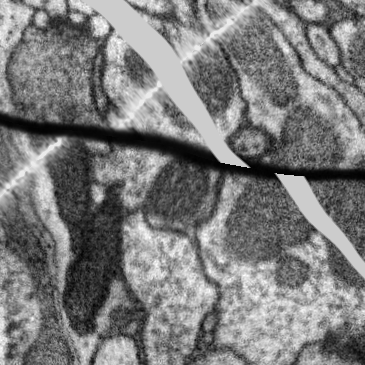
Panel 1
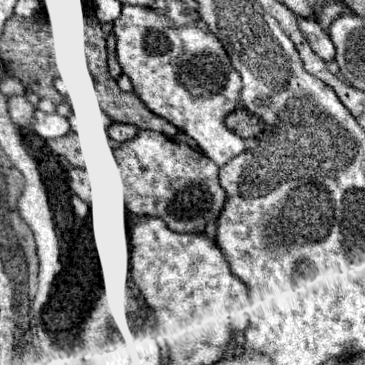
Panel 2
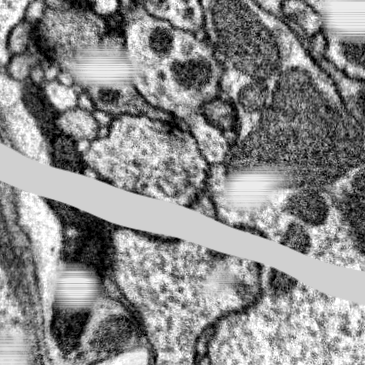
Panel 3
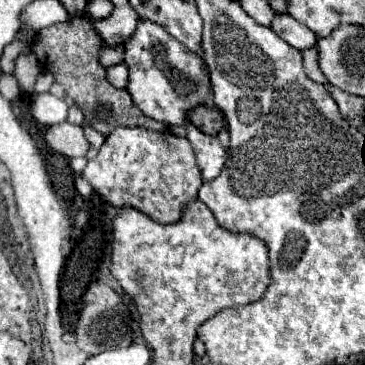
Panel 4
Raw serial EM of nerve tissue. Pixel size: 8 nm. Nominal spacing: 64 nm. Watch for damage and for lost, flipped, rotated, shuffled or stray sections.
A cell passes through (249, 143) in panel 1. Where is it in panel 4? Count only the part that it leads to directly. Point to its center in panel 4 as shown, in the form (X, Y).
(210, 120)

